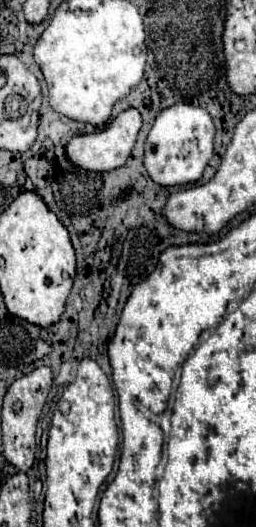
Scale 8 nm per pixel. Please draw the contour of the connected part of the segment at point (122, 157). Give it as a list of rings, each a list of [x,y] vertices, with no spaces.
[[[128,108],[128,110],[120,112],[102,130],[96,130],[94,134],[74,136],[66,144],[66,158],[74,166],[84,168],[84,170],[90,170],[90,172],[110,172],[110,170],[116,170],[116,168],[120,168],[120,166],[126,164],[126,158],[130,156],[130,152],[134,148],[134,142],[136,142],[136,136],[140,132],[140,126],[142,126],[140,112],[134,110],[134,108]]]

